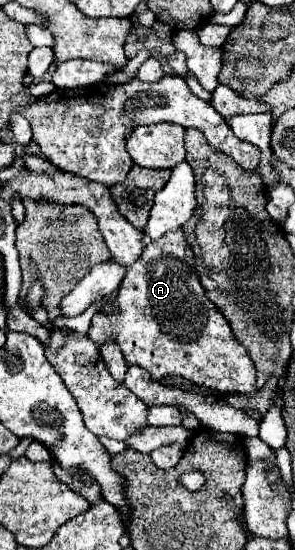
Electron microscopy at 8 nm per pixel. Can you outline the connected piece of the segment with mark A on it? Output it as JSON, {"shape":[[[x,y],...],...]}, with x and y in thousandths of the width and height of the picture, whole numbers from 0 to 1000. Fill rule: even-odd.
{"shape":[[[580,420],[566,431],[505,442],[471,471],[431,489],[397,536],[403,569],[349,573],[329,569],[315,576],[302,616],[315,616],[336,631],[349,620],[390,620],[431,660],[458,660],[512,678],[525,693],[546,693],[559,682],[600,682],[654,700],[722,707],[736,715],[810,715],[810,718],[864,718],[864,664],[831,631],[797,616],[776,584],[756,569],[695,540],[688,518],[668,507],[661,485],[641,485],[654,475],[654,453],[634,442],[620,420]]]}

